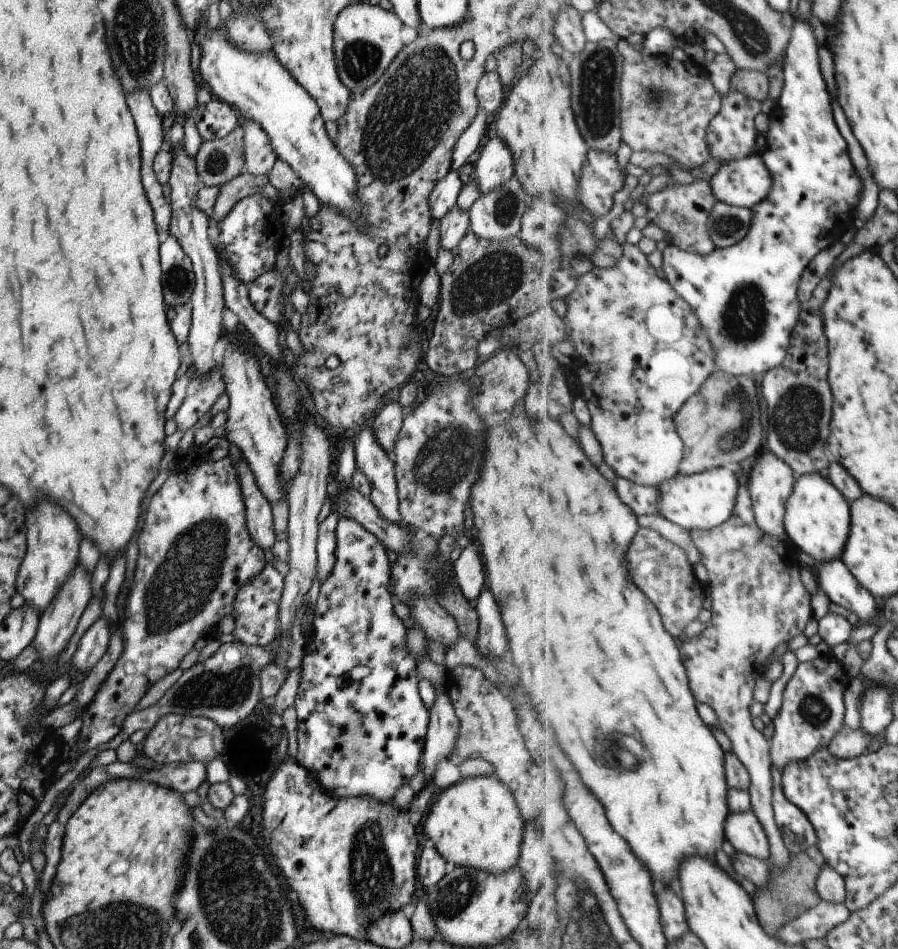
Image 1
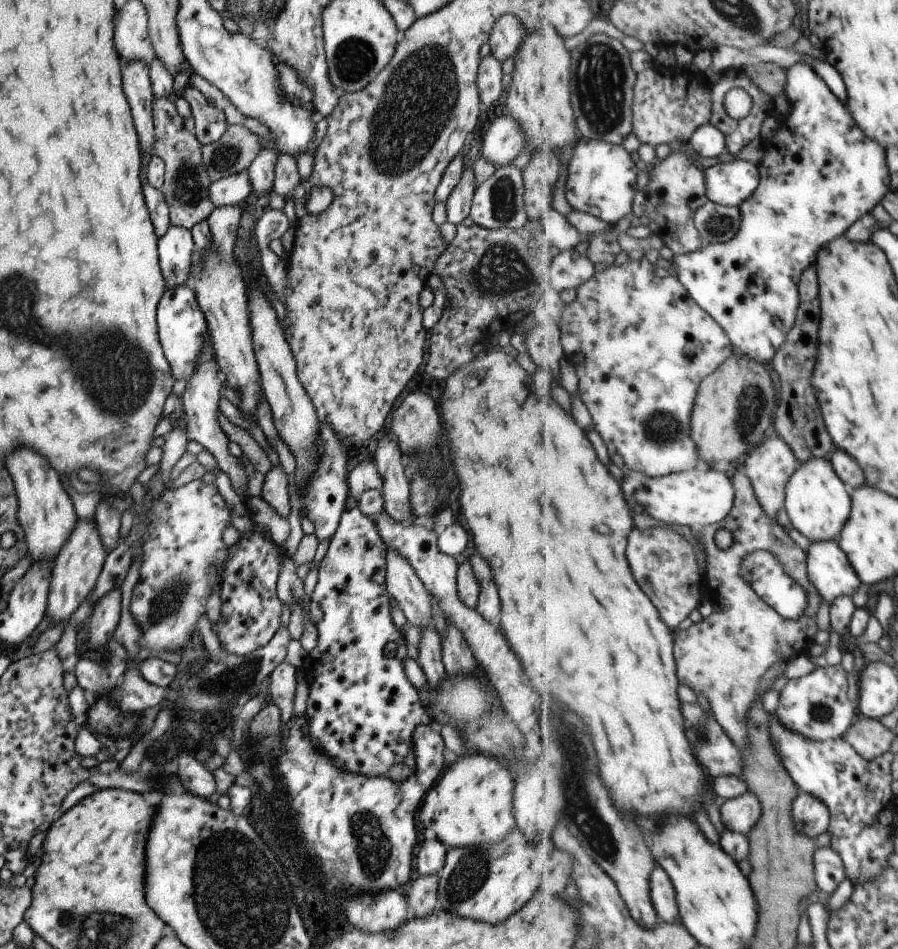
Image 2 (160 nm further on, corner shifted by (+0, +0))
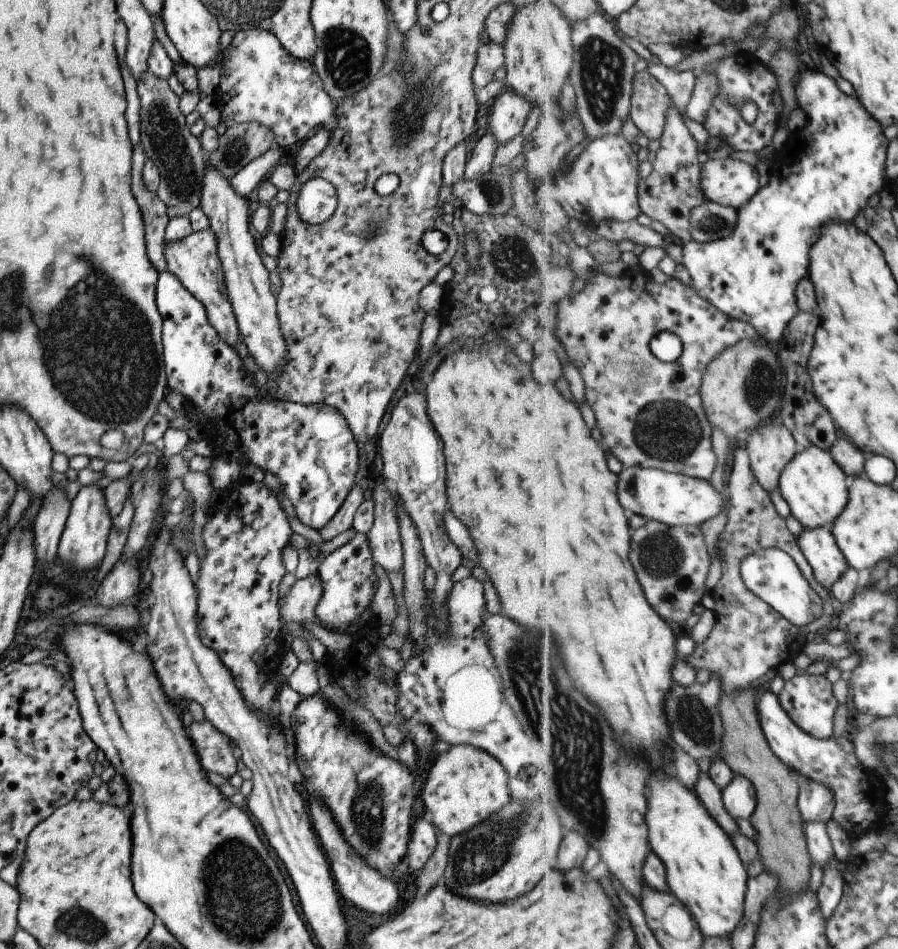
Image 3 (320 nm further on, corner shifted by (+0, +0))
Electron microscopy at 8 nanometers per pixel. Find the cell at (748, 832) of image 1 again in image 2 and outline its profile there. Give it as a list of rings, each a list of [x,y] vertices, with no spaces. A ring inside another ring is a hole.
[[[747,791],[741,796],[720,802],[721,821],[725,827],[749,836],[760,824],[763,810],[756,794]]]

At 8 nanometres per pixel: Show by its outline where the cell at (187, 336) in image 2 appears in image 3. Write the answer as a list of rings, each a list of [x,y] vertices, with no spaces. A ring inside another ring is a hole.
[[[162,270],[158,274],[154,299],[158,313],[162,318],[160,335],[162,338],[162,357],[164,362],[164,373],[166,376],[166,386],[170,391],[181,394],[185,400],[188,399],[194,410],[199,412],[199,414],[203,414],[204,421],[197,421],[196,429],[202,431],[205,435],[203,439],[212,448],[212,462],[207,471],[212,488],[216,490],[228,488],[232,482],[239,480],[239,476],[246,476],[249,468],[257,466],[262,472],[270,472],[275,475],[277,480],[279,480],[282,492],[293,506],[295,518],[297,518],[303,526],[309,526],[309,528],[318,531],[329,518],[333,516],[333,513],[336,512],[339,506],[341,506],[341,503],[345,500],[351,487],[358,482],[358,477],[355,474],[355,472],[357,472],[357,446],[355,445],[353,435],[349,432],[349,427],[347,426],[345,419],[337,412],[337,410],[329,405],[306,405],[305,403],[280,401],[279,399],[270,398],[269,395],[259,396],[257,394],[258,388],[254,385],[253,375],[242,367],[242,360],[237,353],[235,353],[233,347],[230,344],[224,343],[221,338],[218,337],[217,331],[207,320],[204,306],[188,290],[185,290],[184,286],[181,286],[181,283],[170,272]]]

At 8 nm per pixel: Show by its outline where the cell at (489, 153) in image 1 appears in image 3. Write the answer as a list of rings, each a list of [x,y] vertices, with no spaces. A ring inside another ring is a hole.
[[[509,90],[494,99],[487,128],[496,138],[498,146],[520,134],[532,105],[525,97]]]

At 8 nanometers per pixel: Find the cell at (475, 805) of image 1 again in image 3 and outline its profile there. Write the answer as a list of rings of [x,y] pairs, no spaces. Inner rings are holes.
[[[450,745],[443,753],[434,753],[427,766],[425,780],[418,792],[423,806],[431,813],[431,822],[448,837],[469,830],[472,826],[487,820],[491,814],[499,813],[510,797],[507,775],[501,763],[488,752],[471,745]]]

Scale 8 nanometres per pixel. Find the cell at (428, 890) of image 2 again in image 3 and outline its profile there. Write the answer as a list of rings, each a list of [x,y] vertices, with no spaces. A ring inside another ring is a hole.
[[[436,828],[436,843],[433,852],[429,855],[425,866],[418,872],[415,884],[418,894],[423,895],[433,885],[441,881],[447,862],[448,844],[450,837]]]

